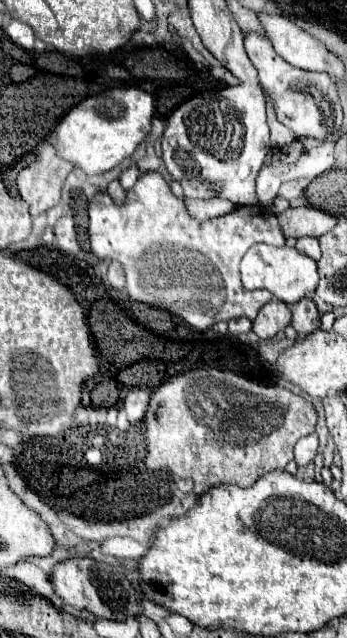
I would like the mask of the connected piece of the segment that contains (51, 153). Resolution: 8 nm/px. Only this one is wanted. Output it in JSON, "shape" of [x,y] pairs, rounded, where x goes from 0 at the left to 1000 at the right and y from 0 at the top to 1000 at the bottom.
{"shape":[[[130,218],[104,234],[110,249],[55,270],[46,287],[55,304],[86,321],[86,337],[133,334],[173,312],[184,281],[216,259],[173,249],[161,230]]]}

